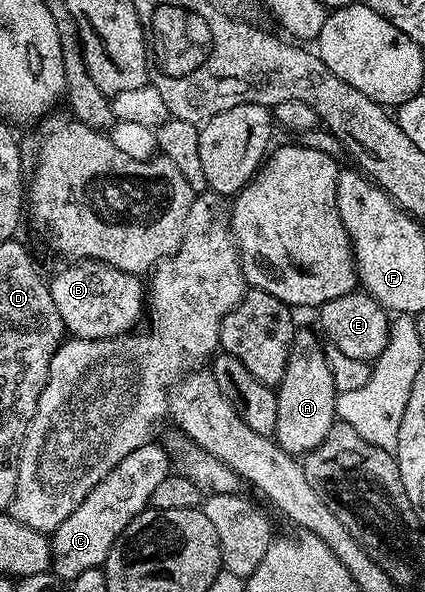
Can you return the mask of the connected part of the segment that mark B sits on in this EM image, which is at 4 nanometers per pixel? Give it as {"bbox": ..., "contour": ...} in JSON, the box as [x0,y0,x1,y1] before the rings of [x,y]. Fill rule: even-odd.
{"bbox":[48,258,146,340],"contour":[[[81,258],[79,260],[69,261],[69,266],[64,266],[57,272],[53,278],[50,278],[48,287],[50,288],[50,296],[54,296],[54,308],[58,308],[58,316],[62,316],[62,324],[65,331],[73,338],[85,338],[86,340],[98,340],[99,338],[118,338],[121,334],[129,333],[133,329],[132,326],[136,321],[141,321],[142,315],[146,310],[146,288],[139,277],[122,272],[118,268],[114,268],[105,262],[99,262],[97,258]]]}

